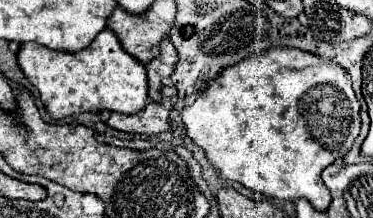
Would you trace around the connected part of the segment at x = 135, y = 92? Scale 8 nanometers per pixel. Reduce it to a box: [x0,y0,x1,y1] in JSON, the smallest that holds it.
[17,29,149,119]

